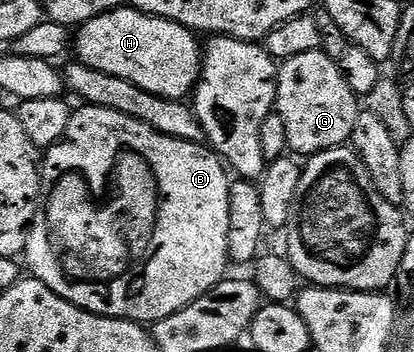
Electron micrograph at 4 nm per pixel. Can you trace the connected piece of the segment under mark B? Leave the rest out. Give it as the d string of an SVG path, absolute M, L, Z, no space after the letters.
M88 104L80 108L74 109L71 124L67 124L65 137L43 154L41 201L33 218L33 224L29 228L29 239L23 255L28 273L43 284L47 284L51 292L55 292L63 300L67 300L72 306L78 306L88 314L97 314L101 318L124 318L127 322L138 324L154 324L191 305L226 277L225 265L230 265L231 262L229 257L231 178L227 173L226 163L208 145L172 138L123 112Z

